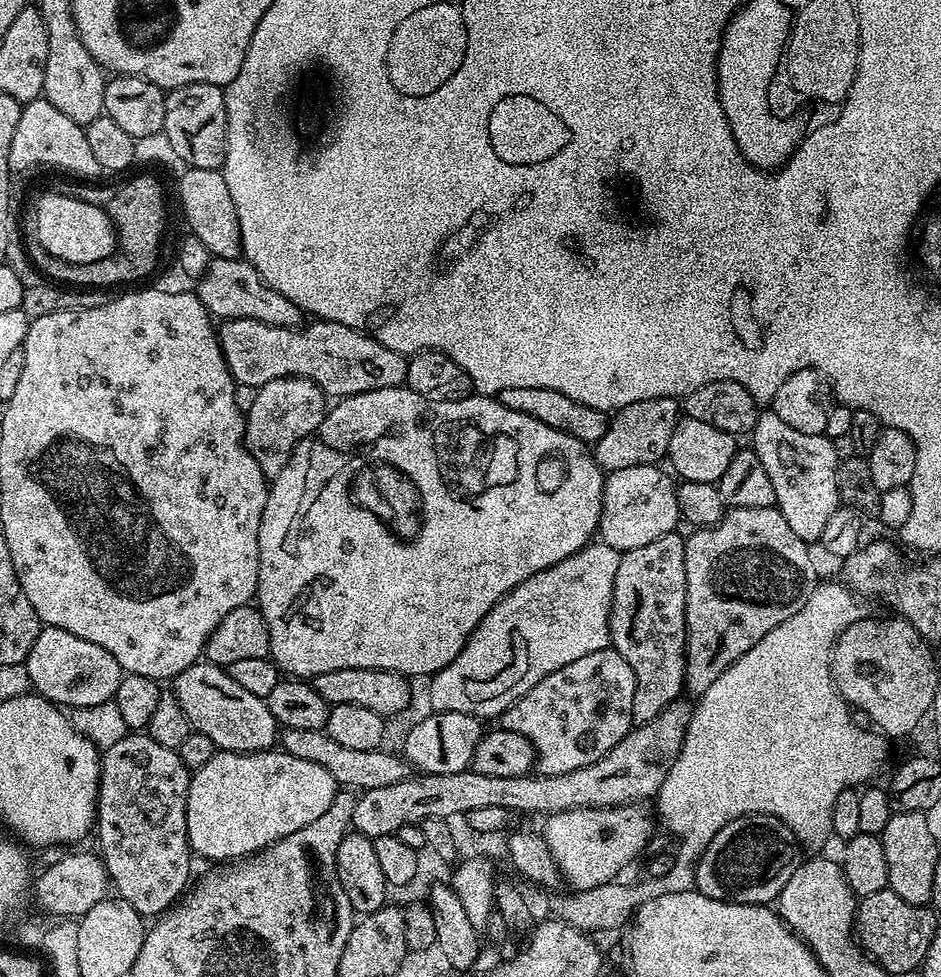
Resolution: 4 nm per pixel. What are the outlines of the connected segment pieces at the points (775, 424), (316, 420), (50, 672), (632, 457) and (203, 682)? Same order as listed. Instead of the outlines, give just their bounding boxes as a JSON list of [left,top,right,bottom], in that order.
[[750,410,841,542],[244,376,326,478],[24,627,120,710],[595,396,682,473],[170,664,278,752]]

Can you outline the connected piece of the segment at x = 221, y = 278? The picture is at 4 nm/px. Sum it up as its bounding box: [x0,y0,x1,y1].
[195,258,301,328]

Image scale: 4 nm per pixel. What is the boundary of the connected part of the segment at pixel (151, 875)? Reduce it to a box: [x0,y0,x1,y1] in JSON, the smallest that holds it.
[94,732,194,918]

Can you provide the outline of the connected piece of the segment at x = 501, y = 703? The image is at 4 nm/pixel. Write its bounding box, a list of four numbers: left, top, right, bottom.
[428,542,621,718]

